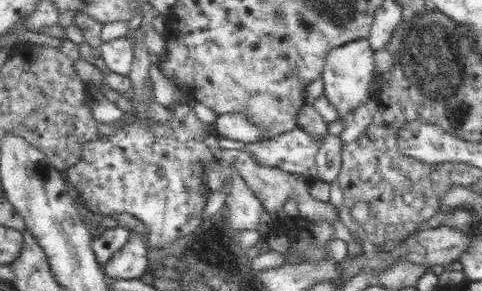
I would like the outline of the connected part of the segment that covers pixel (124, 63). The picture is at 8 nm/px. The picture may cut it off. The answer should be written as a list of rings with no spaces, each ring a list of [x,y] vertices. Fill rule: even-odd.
[[[128,37],[112,39],[101,45],[99,52],[101,63],[106,70],[120,75],[130,76],[134,65],[134,46]]]

